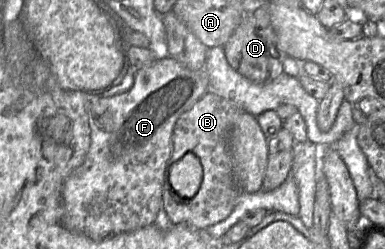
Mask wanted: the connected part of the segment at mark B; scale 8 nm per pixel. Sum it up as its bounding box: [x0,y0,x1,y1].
[162,90,245,230]

